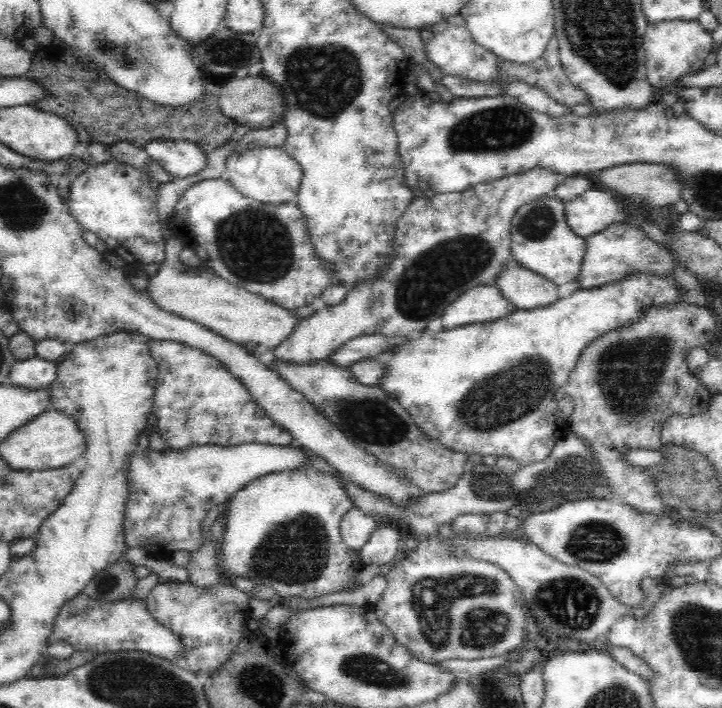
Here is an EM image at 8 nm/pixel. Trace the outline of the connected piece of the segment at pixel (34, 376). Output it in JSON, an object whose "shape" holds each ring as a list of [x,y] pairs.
{"shape":[[[36,356],[16,361],[9,372],[12,385],[26,389],[47,389],[57,379],[57,363]]]}

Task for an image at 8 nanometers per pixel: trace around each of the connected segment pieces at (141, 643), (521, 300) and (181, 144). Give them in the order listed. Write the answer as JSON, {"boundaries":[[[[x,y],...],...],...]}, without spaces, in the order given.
{"boundaries":[[[[84,593],[78,594],[58,610],[50,643],[54,641],[66,641],[74,650],[90,649],[97,654],[142,651],[174,662],[184,654],[180,638],[150,615],[146,599],[128,598],[118,602],[104,602],[94,600]]],[[[511,258],[496,277],[495,286],[516,310],[534,310],[558,298],[558,288],[553,282],[528,270]]],[[[158,138],[144,147],[151,162],[156,162],[175,178],[198,174],[206,166],[207,155],[200,146],[182,139]]]]}

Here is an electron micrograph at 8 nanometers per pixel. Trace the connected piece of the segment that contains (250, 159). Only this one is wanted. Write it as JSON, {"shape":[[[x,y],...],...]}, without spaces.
{"shape":[[[254,147],[250,148],[250,150],[244,150],[240,152],[240,154],[232,154],[232,156],[228,157],[225,168],[227,168],[227,172],[229,172],[227,179],[231,182],[231,185],[240,192],[240,194],[246,195],[248,198],[264,204],[292,203],[296,201],[302,171],[300,165],[294,161],[294,158],[291,158],[282,147]]]}

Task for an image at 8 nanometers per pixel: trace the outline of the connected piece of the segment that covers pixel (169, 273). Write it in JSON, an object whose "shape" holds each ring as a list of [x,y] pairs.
{"shape":[[[180,236],[168,240],[166,258],[162,260],[158,271],[148,278],[146,290],[160,309],[197,322],[226,340],[239,344],[256,357],[273,351],[292,334],[300,320],[294,311],[258,296],[255,288],[239,288],[204,266],[188,268],[178,257],[178,252],[183,249],[178,246],[178,240]]]}

